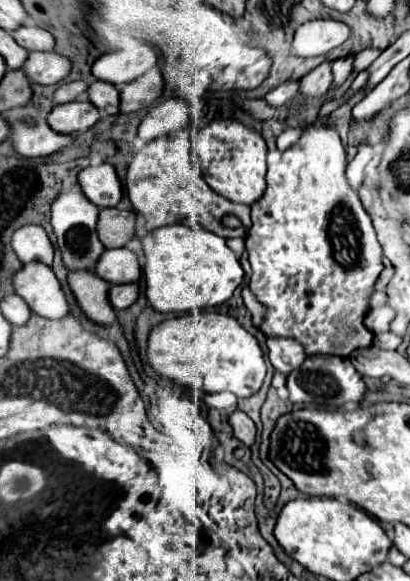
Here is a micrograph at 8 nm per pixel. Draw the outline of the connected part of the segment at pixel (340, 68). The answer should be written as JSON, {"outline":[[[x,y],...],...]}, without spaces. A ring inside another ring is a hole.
{"outline":[[[353,55],[347,56],[345,58],[340,58],[333,63],[332,88],[340,87],[345,82],[345,80],[350,76],[352,71],[353,58]]]}

